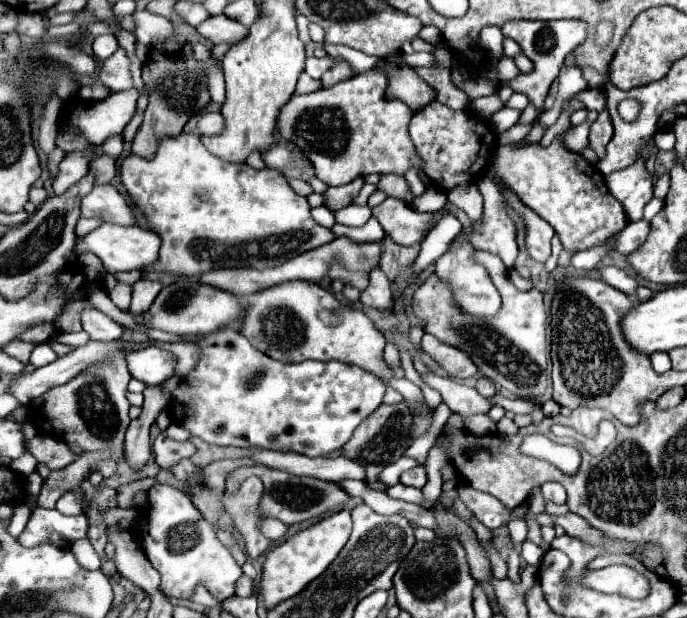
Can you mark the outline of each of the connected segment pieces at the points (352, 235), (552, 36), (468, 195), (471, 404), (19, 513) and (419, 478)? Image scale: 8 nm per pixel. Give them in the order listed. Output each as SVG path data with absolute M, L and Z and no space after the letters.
M371 217L361 227L345 227L345 225L337 223L337 225L333 225L333 233L335 233L335 237L349 237L355 243L375 243L385 237L385 233L375 217Z
M561 19L561 21L509 21L503 27L503 35L511 37L513 41L517 41L523 47L523 53L533 61L533 71L529 75L519 75L517 79L513 79L511 83L503 83L499 81L497 71L498 60L490 58L483 74L493 82L501 85L511 85L513 91L525 93L529 97L529 101L535 107L543 107L543 99L549 91L549 85L553 83L553 79L559 75L559 65L563 63L563 59L567 57L567 53L571 53L577 45L581 45L587 39L587 23L581 19Z
M469 183L455 187L447 194L447 199L453 205L463 210L471 221L481 220L483 197L476 184Z
M429 373L423 377L423 381L437 389L443 397L443 401L449 405L453 413L459 413L461 417L467 417L471 413L487 413L491 409L491 399L481 397L475 389L465 387L449 377L439 377L435 373Z
M17 503L14 507L14 514L9 525L9 533L17 539L19 533L25 529L25 523L28 522L31 516L31 511L25 503Z
M413 467L413 469L409 469L401 475L403 485L411 485L411 487L417 487L417 489L421 489L425 485L425 481L427 481L425 467Z

